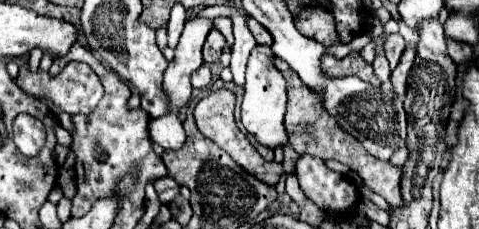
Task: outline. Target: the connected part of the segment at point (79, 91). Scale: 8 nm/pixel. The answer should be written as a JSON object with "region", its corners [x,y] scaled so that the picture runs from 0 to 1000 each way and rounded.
{"region":[[[50,275],[42,293],[33,362],[42,371],[46,397],[54,397],[54,415],[63,415],[63,424],[100,424],[113,459],[121,459],[129,485],[138,485],[146,502],[159,502],[159,493],[188,502],[188,485],[196,485],[196,467],[205,459],[205,441],[217,415],[217,389],[213,389],[213,362],[209,362],[205,328],[196,328],[196,310],[188,310],[188,293],[180,293],[180,275],[146,275],[117,336],[104,336],[100,319],[88,319],[88,310],[63,319],[58,275]]]}

